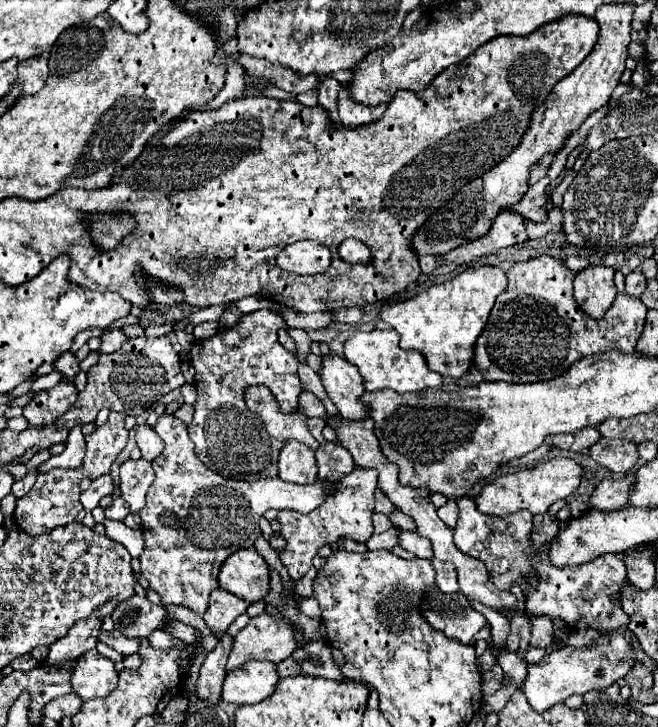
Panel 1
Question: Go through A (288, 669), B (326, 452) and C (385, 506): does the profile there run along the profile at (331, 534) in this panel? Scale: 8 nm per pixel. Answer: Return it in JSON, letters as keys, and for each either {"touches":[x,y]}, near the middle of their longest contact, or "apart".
{"A":"apart","B":{"touches":[345,475]},"C":{"touches":[374,500]}}

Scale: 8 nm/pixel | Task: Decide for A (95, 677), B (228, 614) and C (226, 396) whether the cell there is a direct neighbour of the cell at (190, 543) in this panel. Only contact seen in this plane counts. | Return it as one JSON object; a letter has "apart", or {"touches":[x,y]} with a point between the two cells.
{"A":"apart","B":{"touches":[208,600]},"C":{"touches":[217,472]}}

